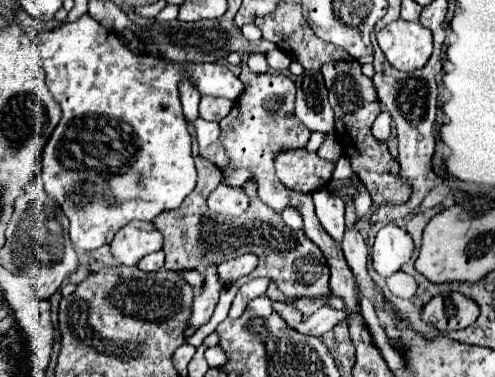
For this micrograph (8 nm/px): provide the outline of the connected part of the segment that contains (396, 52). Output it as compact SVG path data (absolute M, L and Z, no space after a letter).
M394 20L376 32L376 40L390 66L400 72L422 68L432 54L432 32L420 22Z

